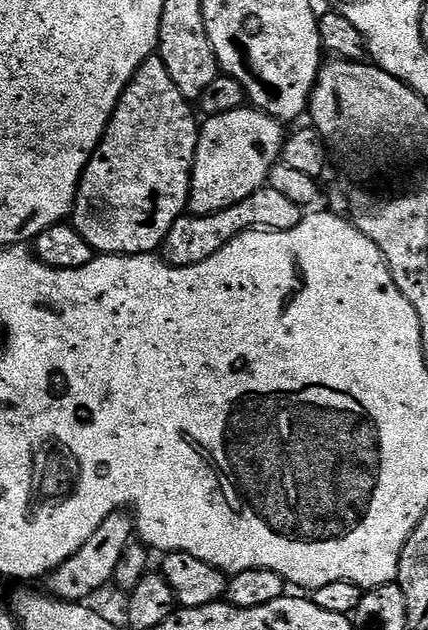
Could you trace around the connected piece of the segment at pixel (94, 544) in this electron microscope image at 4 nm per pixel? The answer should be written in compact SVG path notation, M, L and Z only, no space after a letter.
M120 510L109 514L101 526L97 526L97 534L77 550L61 566L57 566L46 577L46 591L56 600L69 600L72 602L90 601L90 596L95 596L106 584L110 585L115 578L117 562L121 562L121 554L133 543L137 532L137 524L126 511Z

